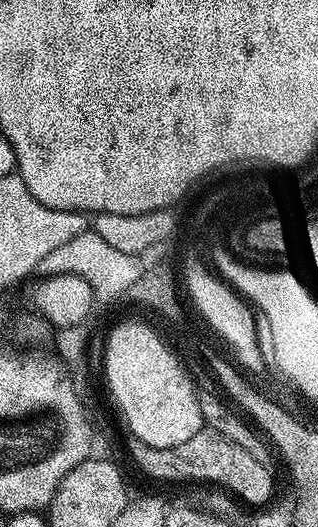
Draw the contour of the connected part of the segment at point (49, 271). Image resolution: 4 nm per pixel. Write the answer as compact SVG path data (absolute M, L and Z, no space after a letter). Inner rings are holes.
M93 230L74 236L67 243L57 246L38 262L35 273L39 277L60 274L76 275L90 286L93 297L100 303L110 302L118 296L129 293L131 284L136 282L141 272L139 261L122 251L112 248L104 238L100 238Z

